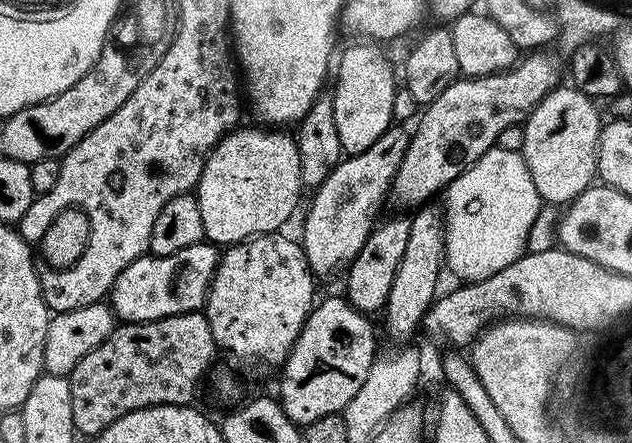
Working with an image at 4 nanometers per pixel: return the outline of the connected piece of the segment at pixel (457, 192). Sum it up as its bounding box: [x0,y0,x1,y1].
[442,148,542,283]

